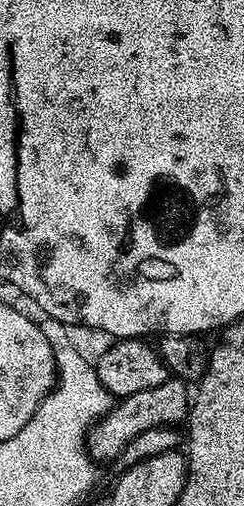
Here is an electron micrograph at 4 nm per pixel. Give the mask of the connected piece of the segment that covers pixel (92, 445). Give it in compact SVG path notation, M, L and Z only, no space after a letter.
M167 377L164 384L156 388L148 388L145 392L132 392L132 396L121 399L111 405L103 418L98 419L86 435L86 452L95 463L110 462L121 459L126 445L140 432L148 432L148 428L157 426L177 427L178 422L185 423L192 401L191 391L187 383L177 377Z

